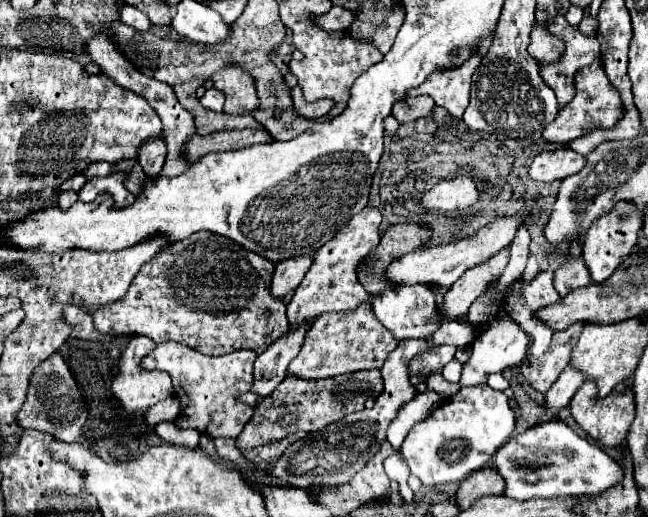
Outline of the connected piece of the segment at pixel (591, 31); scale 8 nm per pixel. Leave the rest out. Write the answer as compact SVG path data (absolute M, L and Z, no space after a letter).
M585 15L579 23L579 29L581 29L583 35L595 35L597 27L599 27L599 21L593 15Z

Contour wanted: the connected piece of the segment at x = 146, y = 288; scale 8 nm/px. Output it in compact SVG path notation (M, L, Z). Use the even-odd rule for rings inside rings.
M209 231L193 233L179 243L171 243L163 253L147 261L119 301L93 313L93 323L103 335L145 335L155 343L177 341L203 355L225 355L239 349L249 349L259 355L289 329L283 301L269 293L273 269L275 265L271 261L243 249L227 237Z

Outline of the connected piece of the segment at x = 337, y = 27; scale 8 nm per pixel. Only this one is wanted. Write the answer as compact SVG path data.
M333 7L329 13L315 17L315 25L319 25L321 29L327 29L327 31L347 31L349 25L353 23L353 19L355 19L355 13L351 13L349 9Z

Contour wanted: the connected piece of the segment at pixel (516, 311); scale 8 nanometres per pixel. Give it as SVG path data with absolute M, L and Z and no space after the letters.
M539 271L529 281L519 277L507 285L505 299L503 299L503 307L507 309L509 317L517 321L533 337L535 343L531 345L529 351L533 357L539 357L541 353L547 351L553 335L553 331L533 315L537 309L559 299L551 279L553 279L551 271Z

